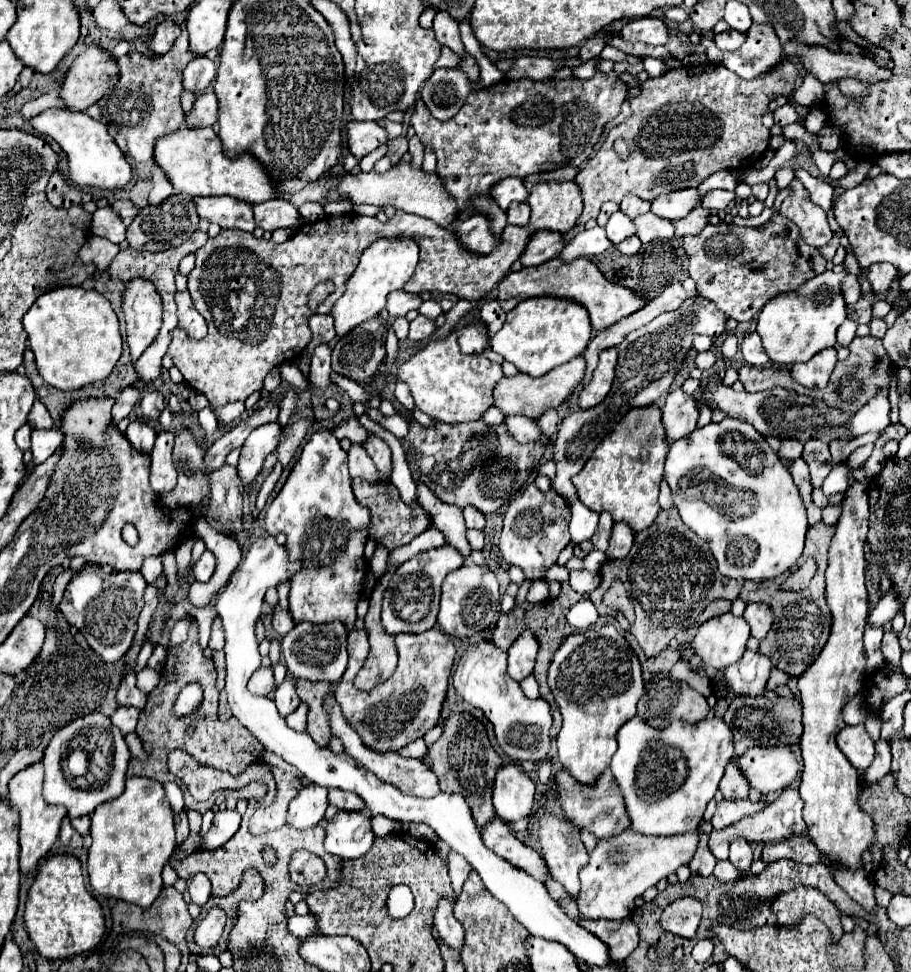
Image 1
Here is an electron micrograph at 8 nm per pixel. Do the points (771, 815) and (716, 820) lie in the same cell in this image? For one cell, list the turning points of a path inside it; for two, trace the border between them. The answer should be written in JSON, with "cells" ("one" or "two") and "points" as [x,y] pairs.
{"cells":"two","points":[[713,829],[725,829],[725,827],[736,823],[739,819],[743,819],[743,817],[762,811],[768,805],[768,801]]}

